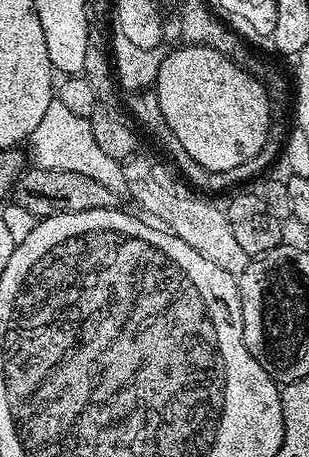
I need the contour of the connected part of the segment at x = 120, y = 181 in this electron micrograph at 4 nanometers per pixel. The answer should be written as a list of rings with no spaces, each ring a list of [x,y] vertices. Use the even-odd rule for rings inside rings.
[[[51,100],[40,124],[31,132],[28,139],[33,165],[40,170],[59,170],[60,172],[80,172],[98,183],[104,184],[112,193],[119,196],[127,193],[126,181],[122,175],[123,163],[108,156],[96,144],[89,118],[76,116],[68,104]]]

